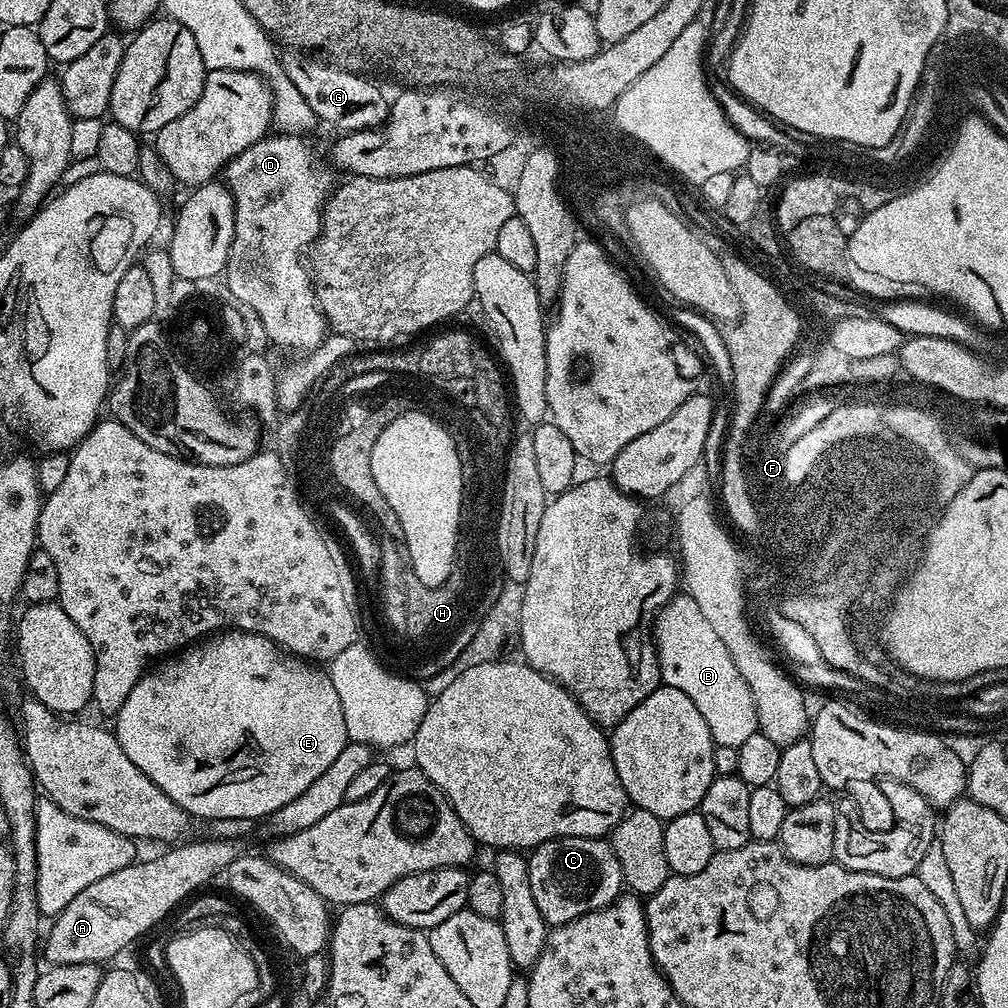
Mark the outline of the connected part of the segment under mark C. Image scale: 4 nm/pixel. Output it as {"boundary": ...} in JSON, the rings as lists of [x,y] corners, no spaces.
{"boundary":[[[560,836],[531,849],[527,861],[534,903],[550,926],[574,922],[582,914],[610,906],[625,887],[622,866],[618,866],[611,843],[604,838]]]}

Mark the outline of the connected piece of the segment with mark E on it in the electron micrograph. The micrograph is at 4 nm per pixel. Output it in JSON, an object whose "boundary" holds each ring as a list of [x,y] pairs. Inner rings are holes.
{"boundary":[[[221,631],[165,659],[160,666],[157,672],[152,670],[145,674],[134,690],[130,690],[126,702],[122,702],[122,710],[114,717],[114,731],[122,750],[126,750],[126,758],[130,758],[130,762],[134,762],[134,766],[138,766],[138,770],[142,770],[142,774],[154,782],[154,786],[161,788],[172,801],[182,806],[189,817],[201,816],[205,822],[222,818],[263,821],[274,814],[274,810],[282,810],[286,802],[294,802],[294,798],[298,798],[298,794],[302,794],[302,790],[306,790],[306,786],[310,786],[310,782],[314,782],[314,778],[318,778],[318,774],[322,774],[322,770],[326,770],[326,766],[330,766],[330,762],[334,762],[334,758],[338,758],[338,754],[342,754],[342,750],[350,743],[342,702],[338,702],[338,690],[334,690],[331,675],[325,669],[324,672],[320,669],[323,667],[285,652],[280,645],[256,632]]]}

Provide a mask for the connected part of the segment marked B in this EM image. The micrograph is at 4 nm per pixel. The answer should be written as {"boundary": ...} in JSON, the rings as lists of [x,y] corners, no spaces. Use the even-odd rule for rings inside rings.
{"boundary":[[[680,594],[667,608],[663,608],[654,621],[656,653],[660,663],[660,679],[667,687],[682,690],[702,713],[711,738],[717,747],[739,748],[750,734],[758,731],[756,707],[750,686],[742,678],[730,650],[722,646],[722,638],[714,634],[710,622],[698,610],[698,602],[687,594]]]}

